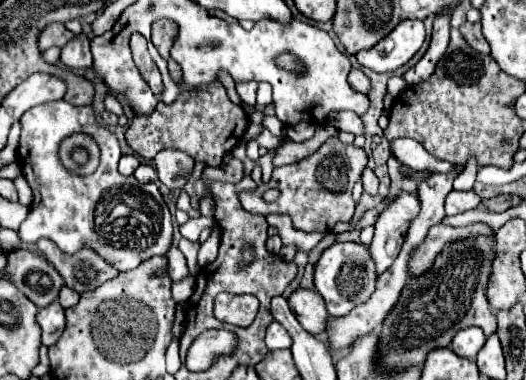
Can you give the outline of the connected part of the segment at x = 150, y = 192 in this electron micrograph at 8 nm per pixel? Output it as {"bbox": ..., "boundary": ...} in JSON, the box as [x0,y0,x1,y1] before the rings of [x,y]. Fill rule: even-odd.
{"bbox":[18,99,172,271],"boundary":[[[60,99],[60,101],[42,103],[42,105],[28,109],[22,119],[18,163],[20,163],[22,175],[26,177],[30,189],[34,193],[34,201],[32,201],[26,221],[20,225],[20,231],[18,231],[20,239],[26,243],[36,243],[40,237],[46,237],[46,239],[54,241],[64,253],[70,253],[70,255],[82,247],[90,247],[118,271],[130,271],[154,255],[166,255],[172,245],[170,211],[154,183],[144,185],[144,183],[136,181],[136,177],[132,177],[132,175],[124,177],[118,173],[120,157],[122,157],[122,153],[120,153],[116,135],[108,127],[102,127],[96,121],[92,105],[74,107]],[[72,133],[86,133],[86,135],[94,137],[94,141],[100,147],[100,165],[98,165],[98,171],[94,171],[92,175],[82,177],[76,173],[70,173],[58,157],[58,147],[60,147],[62,139],[66,139]]]}

